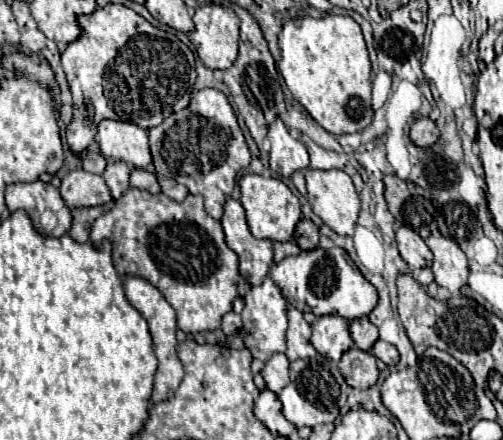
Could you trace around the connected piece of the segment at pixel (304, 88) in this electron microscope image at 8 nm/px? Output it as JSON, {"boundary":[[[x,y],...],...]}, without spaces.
{"boundary":[[[349,16],[293,18],[279,32],[279,70],[293,98],[329,134],[359,132],[373,120],[371,62],[359,24]]]}

